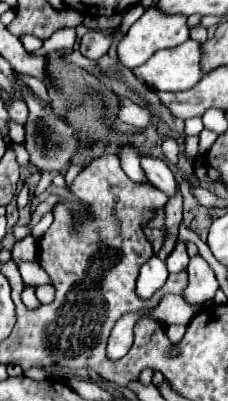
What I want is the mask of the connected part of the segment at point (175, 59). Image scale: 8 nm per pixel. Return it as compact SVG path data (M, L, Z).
M187 40L177 48L159 50L143 66L131 72L157 92L189 90L203 76L199 68L199 44Z

